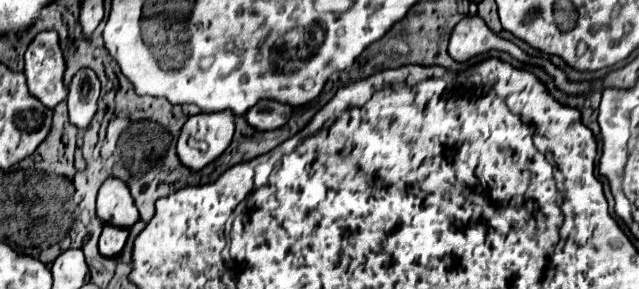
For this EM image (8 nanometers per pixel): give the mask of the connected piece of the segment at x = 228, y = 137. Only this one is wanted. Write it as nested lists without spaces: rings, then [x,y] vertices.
[[[228,109],[192,115],[180,129],[178,157],[186,167],[198,171],[224,153],[232,141],[232,133],[234,113]]]

